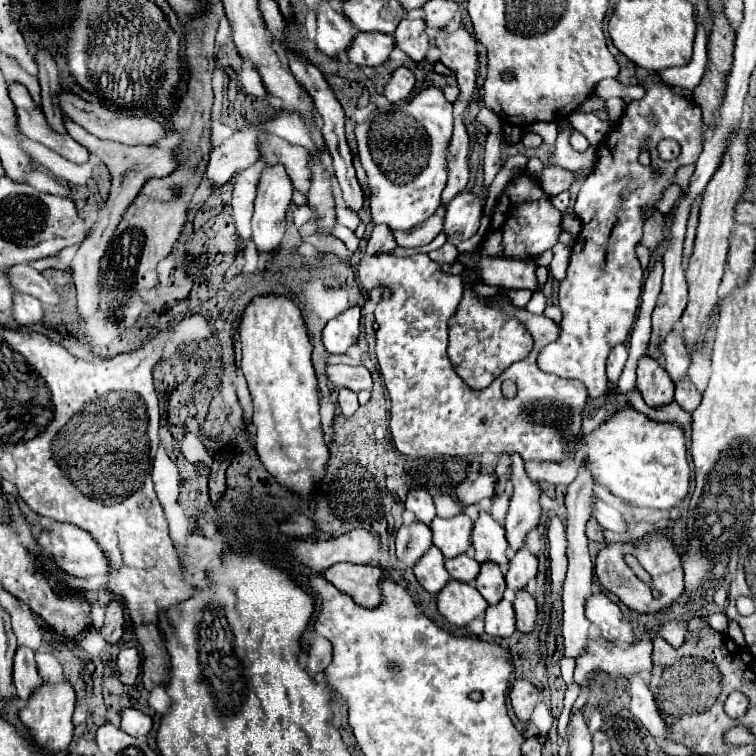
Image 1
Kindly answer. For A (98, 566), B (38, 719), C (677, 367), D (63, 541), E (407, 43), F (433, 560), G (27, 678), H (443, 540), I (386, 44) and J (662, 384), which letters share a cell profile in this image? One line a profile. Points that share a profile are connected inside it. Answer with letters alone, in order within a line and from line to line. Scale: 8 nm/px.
A D
B
C
E
F
G
H
I
J

